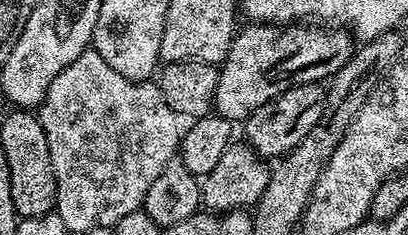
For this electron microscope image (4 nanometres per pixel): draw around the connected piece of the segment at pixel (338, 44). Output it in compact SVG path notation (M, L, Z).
M248 22L237 31L232 40L232 51L224 59L219 69L220 77L216 83L214 112L233 122L247 121L253 112L264 104L271 104L287 88L296 84L315 84L327 81L347 62L354 51L354 44L348 41L349 33L331 32L328 28L292 28L296 26L277 26L272 22Z

